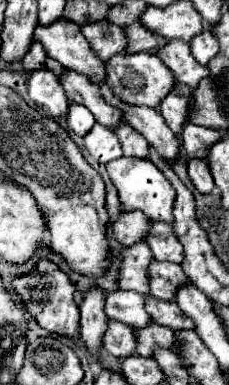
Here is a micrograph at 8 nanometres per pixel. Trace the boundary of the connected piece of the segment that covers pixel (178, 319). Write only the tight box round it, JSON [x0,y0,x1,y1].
[146,296,194,330]

